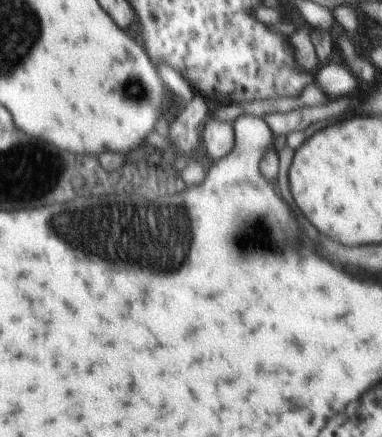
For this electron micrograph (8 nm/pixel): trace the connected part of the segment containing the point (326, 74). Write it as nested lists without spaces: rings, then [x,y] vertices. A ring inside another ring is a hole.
[[[331,62],[319,70],[317,84],[329,96],[329,100],[343,100],[351,96],[357,86],[357,80],[347,66],[337,66],[335,62]]]

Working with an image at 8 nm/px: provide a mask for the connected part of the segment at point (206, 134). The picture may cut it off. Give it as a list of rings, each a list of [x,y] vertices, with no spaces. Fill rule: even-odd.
[[[210,116],[204,125],[202,138],[204,153],[218,161],[227,156],[236,145],[234,123],[223,122]]]

